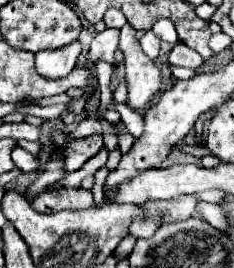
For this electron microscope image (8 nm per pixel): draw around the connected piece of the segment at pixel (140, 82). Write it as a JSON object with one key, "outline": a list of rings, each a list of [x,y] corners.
{"outline":[[[126,23],[120,29],[118,49],[124,53],[126,81],[128,81],[128,105],[136,111],[144,111],[152,97],[162,89],[160,69],[148,59],[138,43],[136,31]]]}

